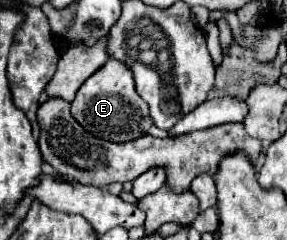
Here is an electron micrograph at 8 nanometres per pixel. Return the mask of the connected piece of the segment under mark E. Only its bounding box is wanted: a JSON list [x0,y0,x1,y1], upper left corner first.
[70,60,152,142]

